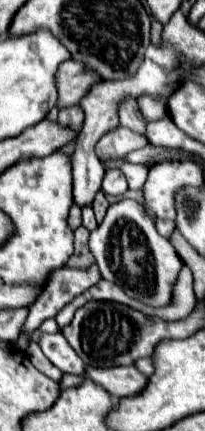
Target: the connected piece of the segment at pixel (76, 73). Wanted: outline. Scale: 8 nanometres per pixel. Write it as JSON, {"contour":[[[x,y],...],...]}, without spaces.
{"contour":[[[66,60],[56,70],[56,88],[58,88],[58,104],[56,108],[62,110],[64,106],[78,104],[86,90],[96,84],[96,74],[88,70],[84,64]]]}

